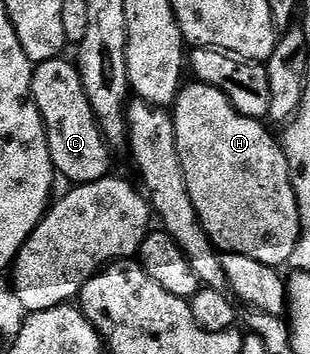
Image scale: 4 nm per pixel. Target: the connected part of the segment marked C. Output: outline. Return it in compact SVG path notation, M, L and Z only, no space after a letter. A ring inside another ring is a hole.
M62 56L38 62L31 75L31 100L43 120L49 143L49 155L55 172L67 183L88 185L112 172L108 142L99 129L93 107L85 95L83 77L74 60L63 61ZM108 149L108 150L107 150Z

